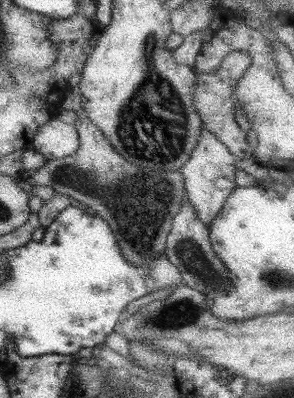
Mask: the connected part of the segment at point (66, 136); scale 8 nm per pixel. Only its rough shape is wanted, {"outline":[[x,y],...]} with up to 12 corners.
{"outline":[[52,117],[29,147],[48,161],[72,155],[75,127]]}

